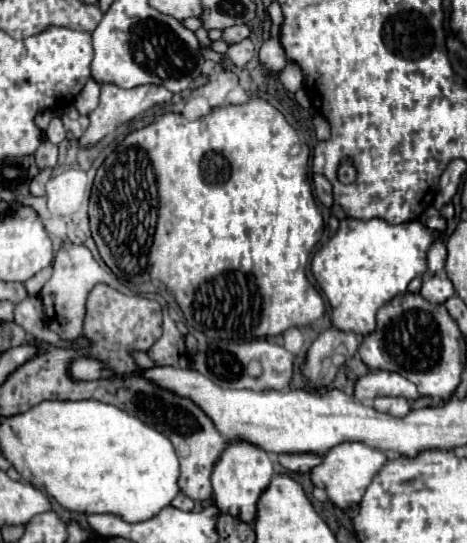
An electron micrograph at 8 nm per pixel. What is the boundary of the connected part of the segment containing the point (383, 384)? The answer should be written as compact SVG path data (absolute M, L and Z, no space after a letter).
M370 371L362 375L354 385L354 399L376 399L376 397L406 397L410 401L418 399L418 391L414 383L406 377L392 371Z

